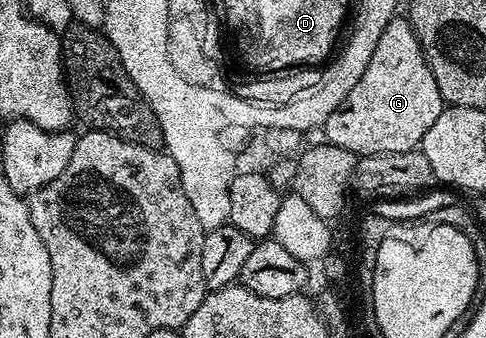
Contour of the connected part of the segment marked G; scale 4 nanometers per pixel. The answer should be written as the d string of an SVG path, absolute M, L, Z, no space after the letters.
M395 17L380 36L380 41L372 53L372 61L368 61L368 69L364 69L360 81L356 81L356 86L348 93L348 97L344 97L336 113L328 117L324 125L326 142L340 149L348 149L356 157L413 151L421 144L424 133L432 129L436 117L440 117L443 109L440 89L436 89L436 77L432 77L432 69L424 57L409 18Z

